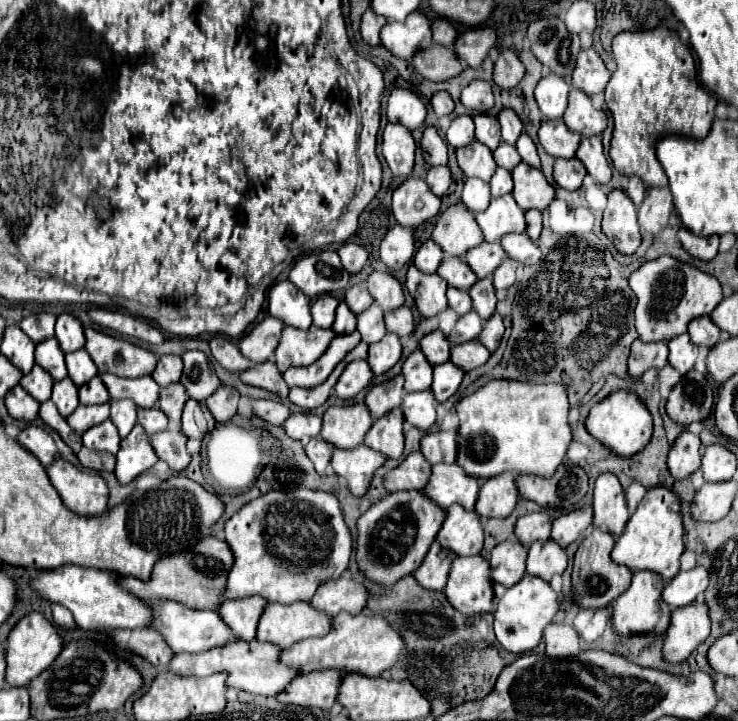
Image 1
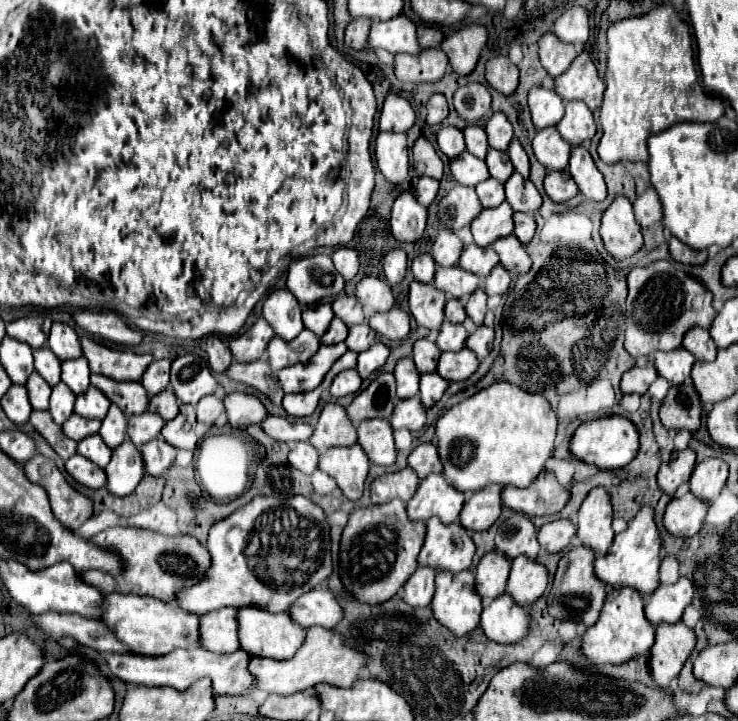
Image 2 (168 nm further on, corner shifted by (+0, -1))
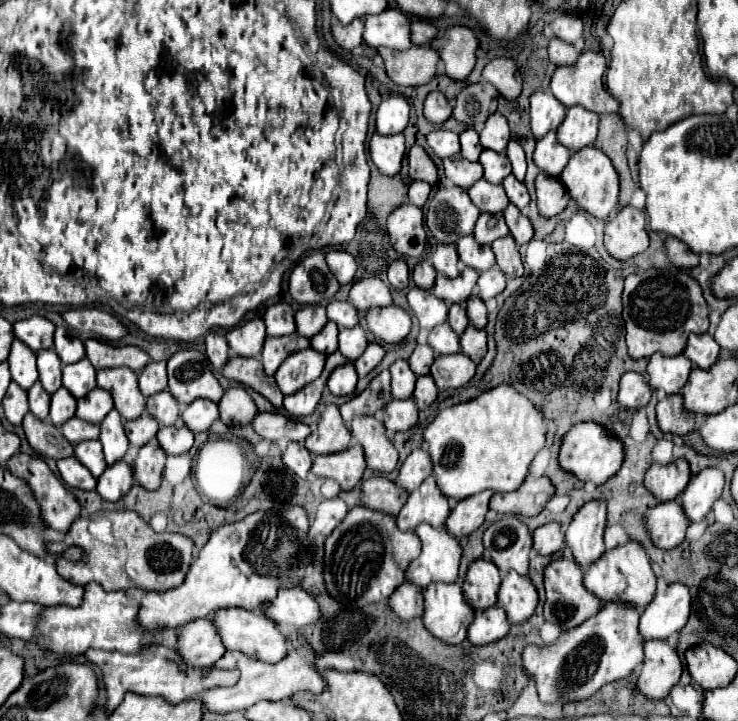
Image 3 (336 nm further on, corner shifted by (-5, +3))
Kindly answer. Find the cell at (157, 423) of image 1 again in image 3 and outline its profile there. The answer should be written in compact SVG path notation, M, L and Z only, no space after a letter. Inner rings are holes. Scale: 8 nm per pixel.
M142 413L134 421L124 421L124 431L132 445L142 447L150 439L154 439L154 433L158 431L158 421L154 421L154 417L146 417L146 413Z

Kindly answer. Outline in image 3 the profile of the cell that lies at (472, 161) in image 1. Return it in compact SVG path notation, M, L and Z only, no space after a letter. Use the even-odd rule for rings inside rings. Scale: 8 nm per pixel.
M450 157L444 159L444 175L450 183L468 189L470 185L474 185L478 179L482 179L482 167L478 163L466 161L464 157Z

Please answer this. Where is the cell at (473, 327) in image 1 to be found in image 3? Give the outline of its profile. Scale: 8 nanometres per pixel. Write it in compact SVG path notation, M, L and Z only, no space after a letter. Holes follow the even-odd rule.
M442 323L438 327L432 329L432 333L428 335L428 345L434 349L434 355L452 355L458 353L458 335L454 331L450 331L450 325Z

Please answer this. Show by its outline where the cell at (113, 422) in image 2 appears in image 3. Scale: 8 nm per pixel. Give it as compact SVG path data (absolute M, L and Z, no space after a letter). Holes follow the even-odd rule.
M112 409L112 413L100 423L100 443L104 447L106 465L114 465L124 459L128 451L128 441L122 429L122 419L118 417L116 409Z

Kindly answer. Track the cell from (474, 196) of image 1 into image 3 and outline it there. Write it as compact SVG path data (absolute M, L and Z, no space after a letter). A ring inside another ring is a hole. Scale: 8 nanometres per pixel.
M448 185L440 187L428 201L424 221L438 245L456 245L460 237L472 235L478 215L480 213L474 209L474 203L468 201L466 191Z

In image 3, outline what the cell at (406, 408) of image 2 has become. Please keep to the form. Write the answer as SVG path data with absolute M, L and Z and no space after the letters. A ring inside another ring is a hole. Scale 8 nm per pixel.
M392 399L386 407L384 407L384 427L388 431L408 431L410 427L414 427L418 421L418 409L414 405L414 399L406 399L406 401L396 401Z

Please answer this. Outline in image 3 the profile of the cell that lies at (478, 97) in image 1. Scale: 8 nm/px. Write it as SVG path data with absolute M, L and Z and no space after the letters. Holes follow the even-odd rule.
M480 81L464 87L458 93L452 115L456 121L468 127L482 129L486 119L494 113L496 101L498 101L498 89L494 89L494 85L486 81Z

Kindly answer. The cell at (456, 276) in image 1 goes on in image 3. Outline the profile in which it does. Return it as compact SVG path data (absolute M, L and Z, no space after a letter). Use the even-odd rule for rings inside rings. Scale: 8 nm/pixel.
M462 267L462 273L454 279L438 275L436 285L434 285L434 295L438 299L442 299L446 305L452 305L452 303L462 305L462 303L466 303L466 299L474 291L476 281L478 281L478 273L470 267Z

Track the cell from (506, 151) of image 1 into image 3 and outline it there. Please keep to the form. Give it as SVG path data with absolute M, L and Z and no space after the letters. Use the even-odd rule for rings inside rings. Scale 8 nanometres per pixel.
M482 151L480 165L484 167L484 179L490 183L502 183L506 175L510 175L510 161L504 153L494 151Z

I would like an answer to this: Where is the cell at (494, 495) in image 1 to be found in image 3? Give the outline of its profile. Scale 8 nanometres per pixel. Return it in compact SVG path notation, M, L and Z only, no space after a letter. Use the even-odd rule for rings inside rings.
M478 493L478 497L468 497L466 501L458 501L458 505L450 511L444 529L456 539L462 539L472 531L476 531L484 523L490 497L492 493Z

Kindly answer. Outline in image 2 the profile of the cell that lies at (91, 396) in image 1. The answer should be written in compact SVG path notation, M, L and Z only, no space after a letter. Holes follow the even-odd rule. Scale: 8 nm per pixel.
M93 385L85 393L79 393L75 399L75 411L87 419L103 419L109 405L111 401L105 397L105 393Z

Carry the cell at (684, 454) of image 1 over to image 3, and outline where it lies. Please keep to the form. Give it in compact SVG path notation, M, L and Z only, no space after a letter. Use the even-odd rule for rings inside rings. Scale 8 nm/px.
M676 459L668 465L652 465L646 471L644 487L658 499L658 501L672 501L680 497L680 493L686 489L690 481L690 467L686 461Z

